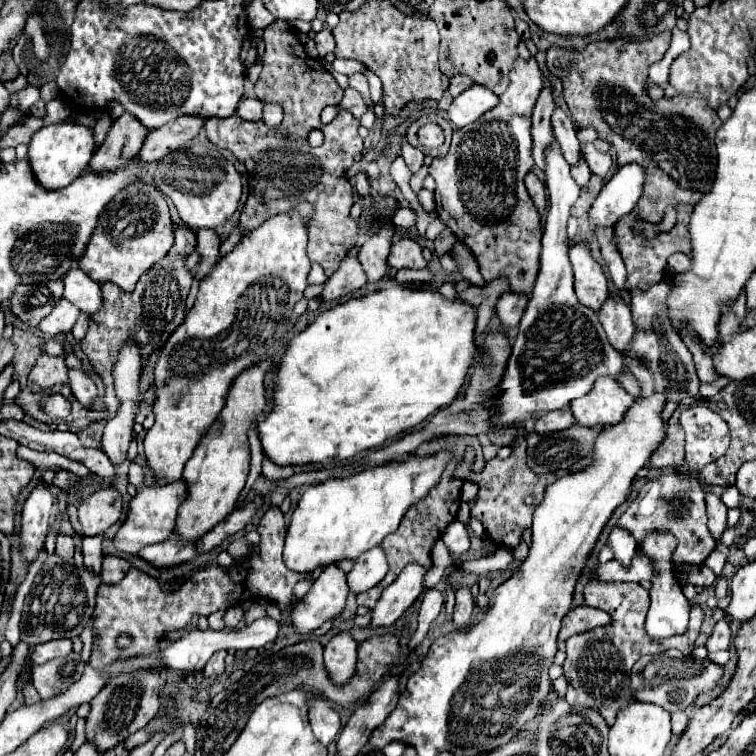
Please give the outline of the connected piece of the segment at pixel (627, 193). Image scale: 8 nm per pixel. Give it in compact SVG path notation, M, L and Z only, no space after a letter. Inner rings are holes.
M626 164L622 166L610 180L604 184L602 192L594 200L588 220L592 232L596 232L598 226L614 226L618 218L632 212L638 198L642 196L642 184L644 184L644 168L638 164Z

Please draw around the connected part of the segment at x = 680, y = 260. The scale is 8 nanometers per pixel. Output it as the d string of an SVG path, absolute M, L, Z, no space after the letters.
M676 252L668 258L668 266L674 268L674 272L684 272L688 266L690 266L690 258L682 252Z

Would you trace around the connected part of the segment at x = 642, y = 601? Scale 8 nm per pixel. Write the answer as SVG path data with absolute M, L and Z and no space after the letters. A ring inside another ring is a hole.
M594 574L594 578L590 578L590 582L584 588L584 598L588 606L598 606L600 610L608 612L612 622L608 626L600 626L584 634L574 634L566 640L564 676L568 680L568 690L564 698L570 704L586 704L598 708L608 726L612 726L612 722L616 720L616 712L636 702L630 692L630 670L634 662L644 654L660 654L668 648L678 648L680 652L690 654L704 620L704 610L700 608L700 604L692 602L690 622L684 636L652 640L644 634L644 618L650 606L650 596L640 584L600 582L600 578L596 578Z

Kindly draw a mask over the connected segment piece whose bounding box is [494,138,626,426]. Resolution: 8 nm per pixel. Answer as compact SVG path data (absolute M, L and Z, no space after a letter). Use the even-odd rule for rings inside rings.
M556 138L548 146L548 162L544 166L544 184L550 196L546 226L542 236L540 272L530 294L530 302L518 326L518 338L512 348L510 364L500 384L500 398L496 400L496 422L502 426L522 424L536 412L552 412L566 408L570 400L588 394L598 376L616 378L626 370L622 352L616 352L606 338L602 324L594 310L578 302L574 294L574 276L568 260L570 240L566 236L566 220L570 208L580 196L578 184L570 176L570 164L560 154Z

